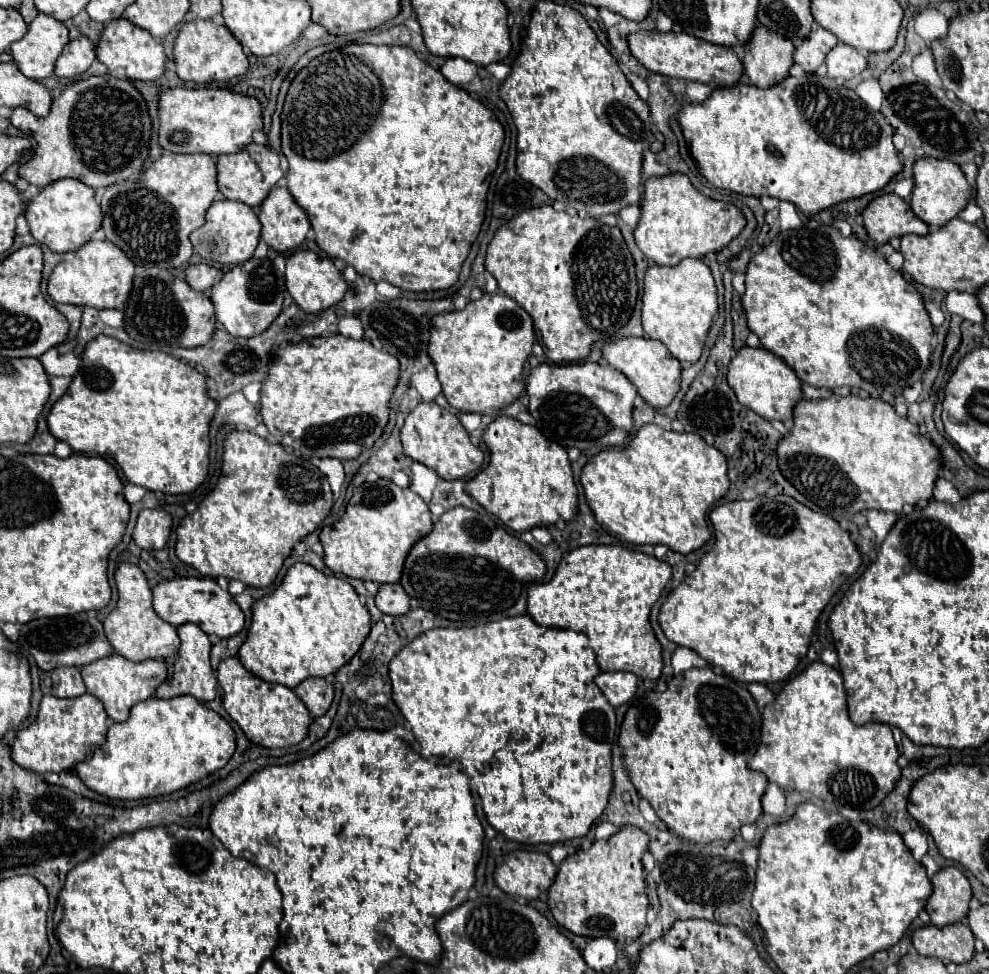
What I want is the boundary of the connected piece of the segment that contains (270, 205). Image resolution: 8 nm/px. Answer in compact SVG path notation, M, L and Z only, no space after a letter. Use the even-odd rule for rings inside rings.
M275 187L259 207L263 225L261 239L279 253L291 253L301 247L311 231L309 215L297 205L287 189Z

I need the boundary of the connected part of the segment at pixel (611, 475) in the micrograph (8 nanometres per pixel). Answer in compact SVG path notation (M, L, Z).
M657 425L641 427L627 447L605 449L583 467L581 485L597 523L613 531L623 543L633 545L667 545L671 551L687 555L697 551L711 539L707 527L707 511L729 491L727 459L715 447L707 445L695 433L675 433Z

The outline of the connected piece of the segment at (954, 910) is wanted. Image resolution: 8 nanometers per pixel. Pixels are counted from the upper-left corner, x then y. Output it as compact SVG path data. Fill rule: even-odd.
M945 867L931 877L933 893L925 905L931 923L947 927L959 923L969 913L969 901L973 897L967 877L957 867Z

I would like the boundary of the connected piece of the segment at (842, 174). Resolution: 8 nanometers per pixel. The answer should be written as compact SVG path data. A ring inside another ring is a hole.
M787 77L769 89L743 83L715 89L707 101L685 105L679 113L679 125L691 143L691 155L701 175L709 183L741 195L777 197L797 205L805 215L875 193L903 169L899 151L893 145L893 127L885 117L879 111L867 111L855 91L837 85L829 77Z

